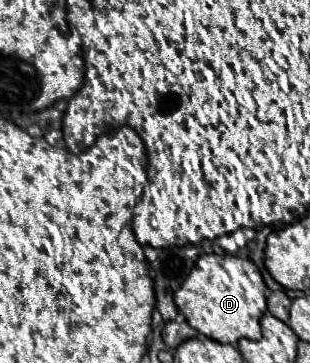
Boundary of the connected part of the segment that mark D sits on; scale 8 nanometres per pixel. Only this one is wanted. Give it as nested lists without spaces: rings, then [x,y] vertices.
[[[201,255],[189,277],[175,293],[175,305],[185,315],[187,323],[203,333],[205,337],[237,345],[239,339],[261,339],[259,319],[267,311],[265,297],[265,281],[257,269],[257,265],[249,259],[241,259],[237,255]]]

